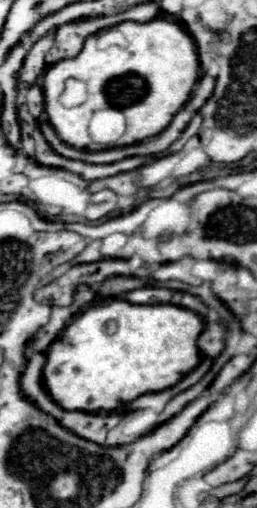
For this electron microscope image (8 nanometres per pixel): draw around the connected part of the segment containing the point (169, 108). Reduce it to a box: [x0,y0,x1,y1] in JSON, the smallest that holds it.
[42,18,200,150]

